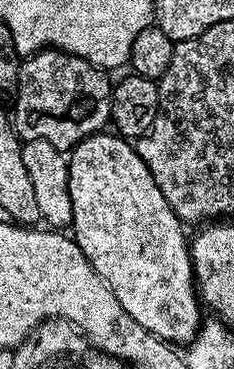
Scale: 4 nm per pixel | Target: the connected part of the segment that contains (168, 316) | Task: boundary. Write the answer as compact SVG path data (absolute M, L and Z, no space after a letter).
M113 132L92 134L68 151L73 213L71 234L83 256L87 256L95 272L109 285L111 292L117 297L119 304L125 306L127 316L131 316L135 324L143 324L147 332L170 344L188 344L196 338L203 325L203 306L195 285L194 260L187 234L185 238L186 227L171 204L163 200L163 192L159 192L159 184L155 184L147 164L139 160L113 162L113 158L132 159L134 154L134 147Z

